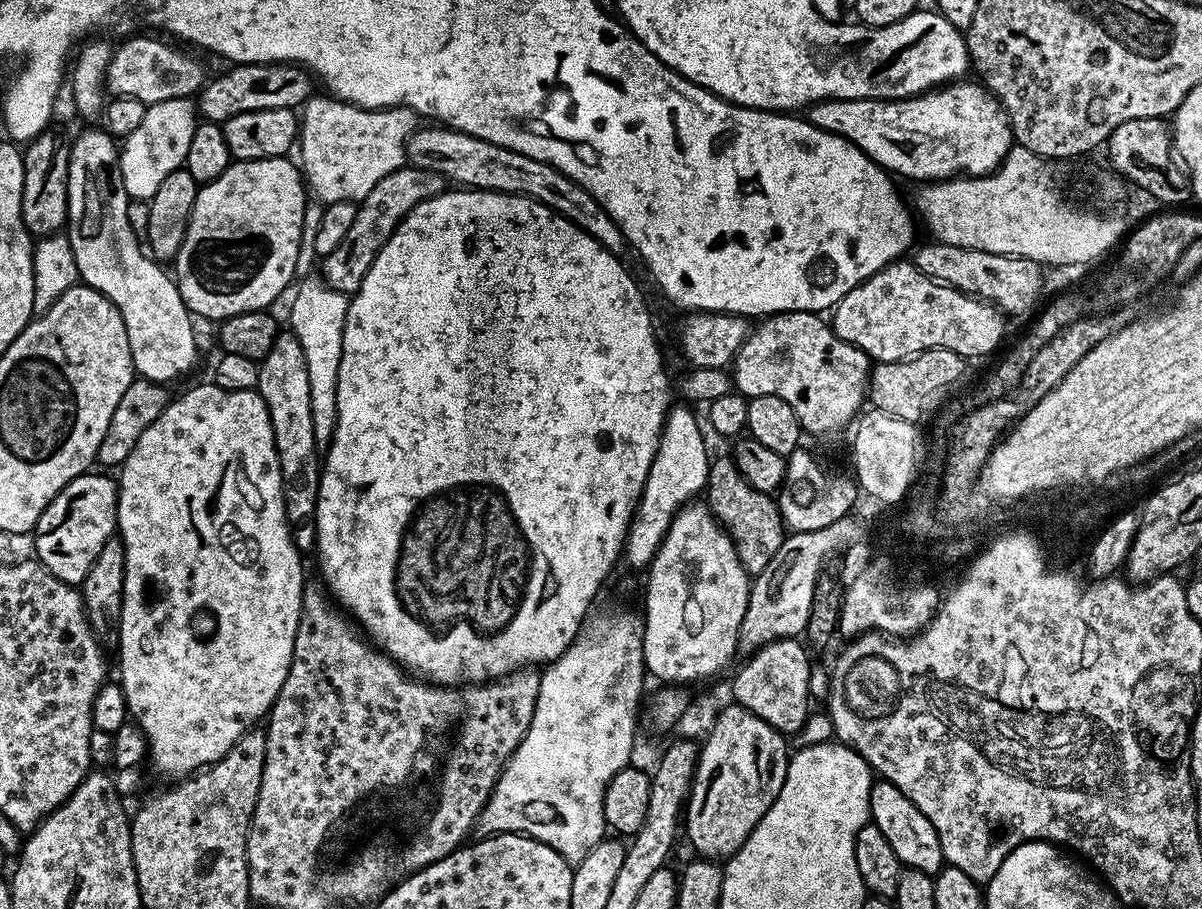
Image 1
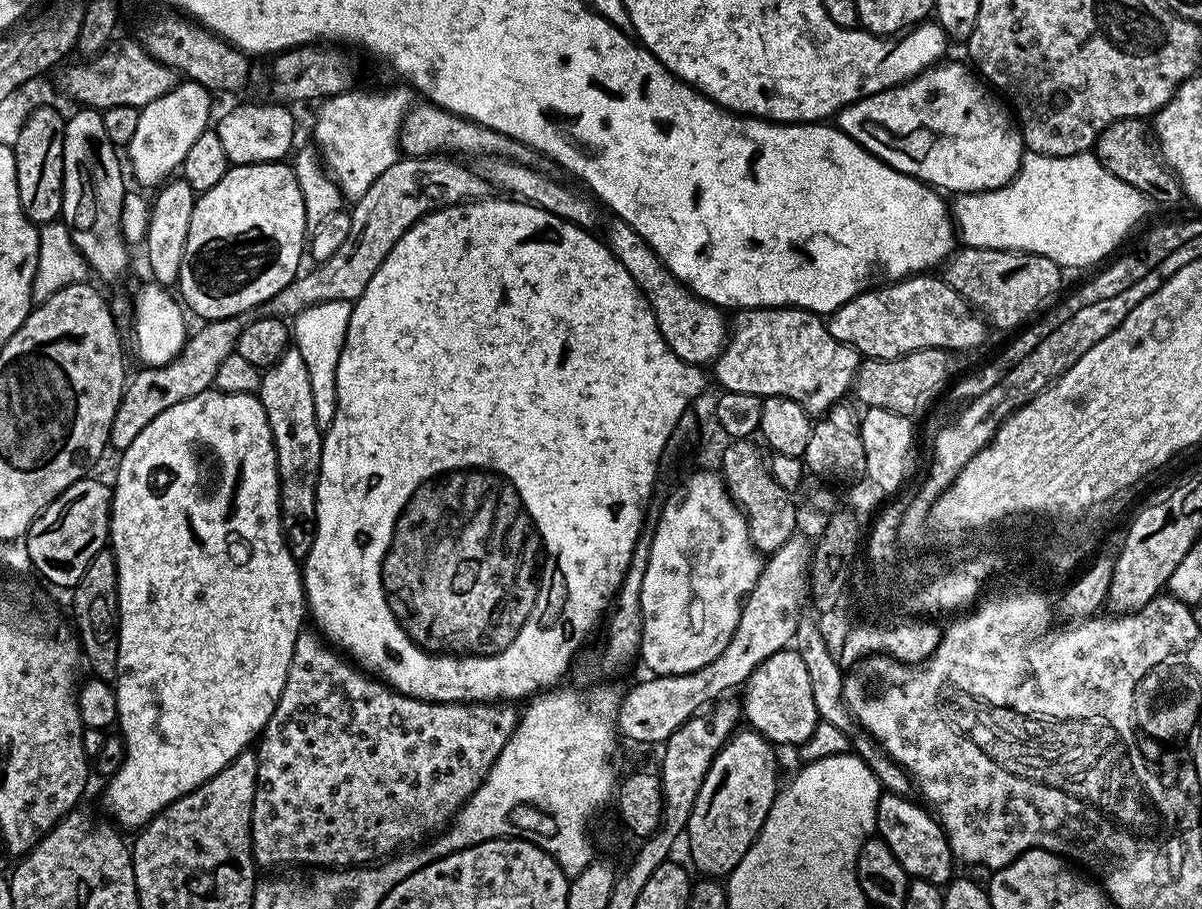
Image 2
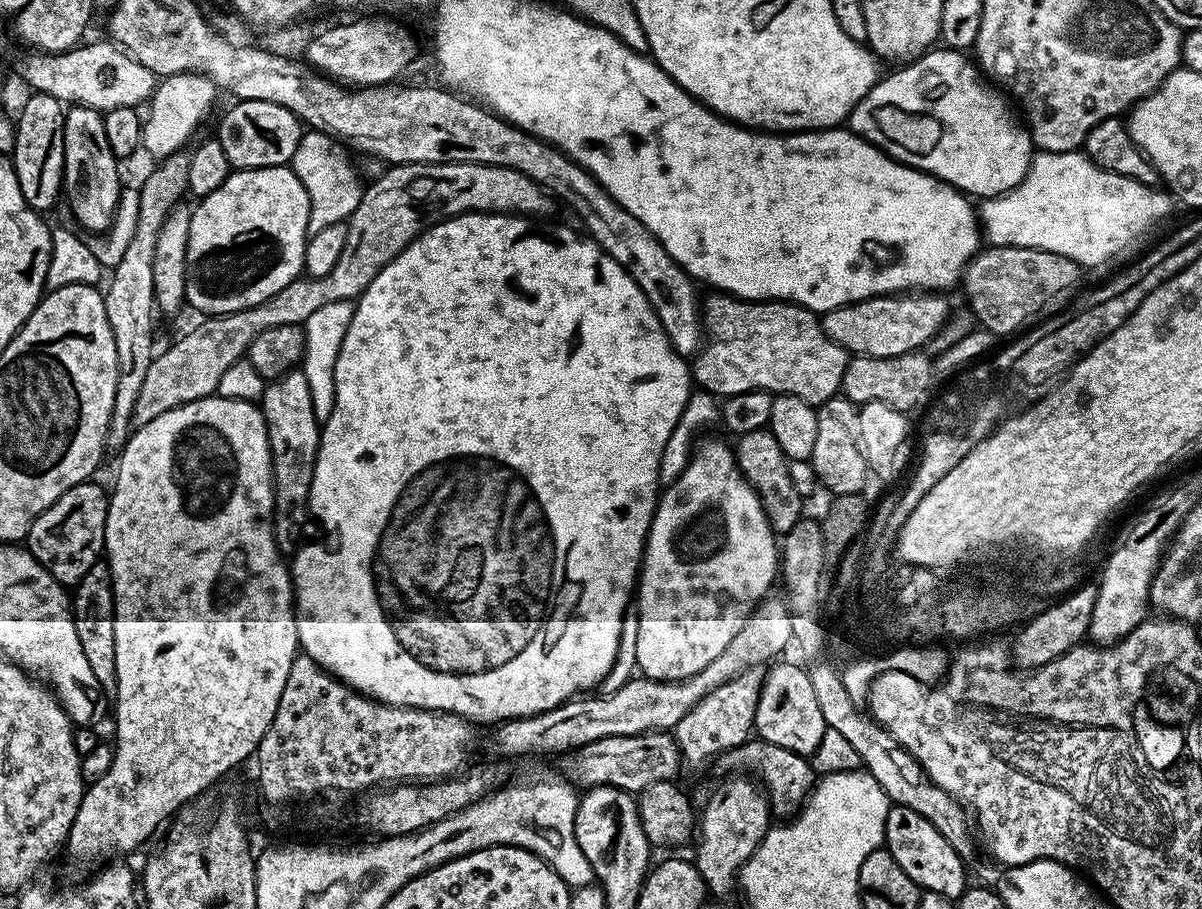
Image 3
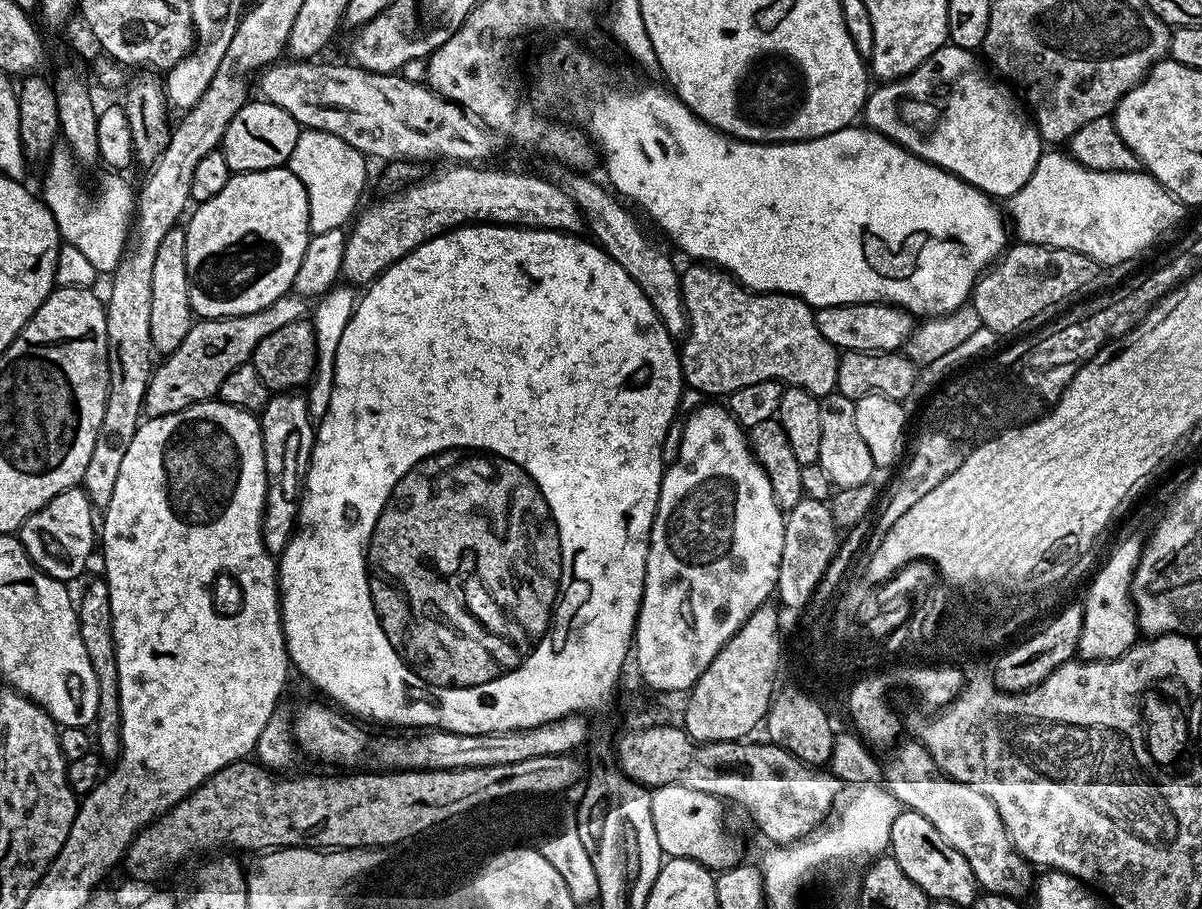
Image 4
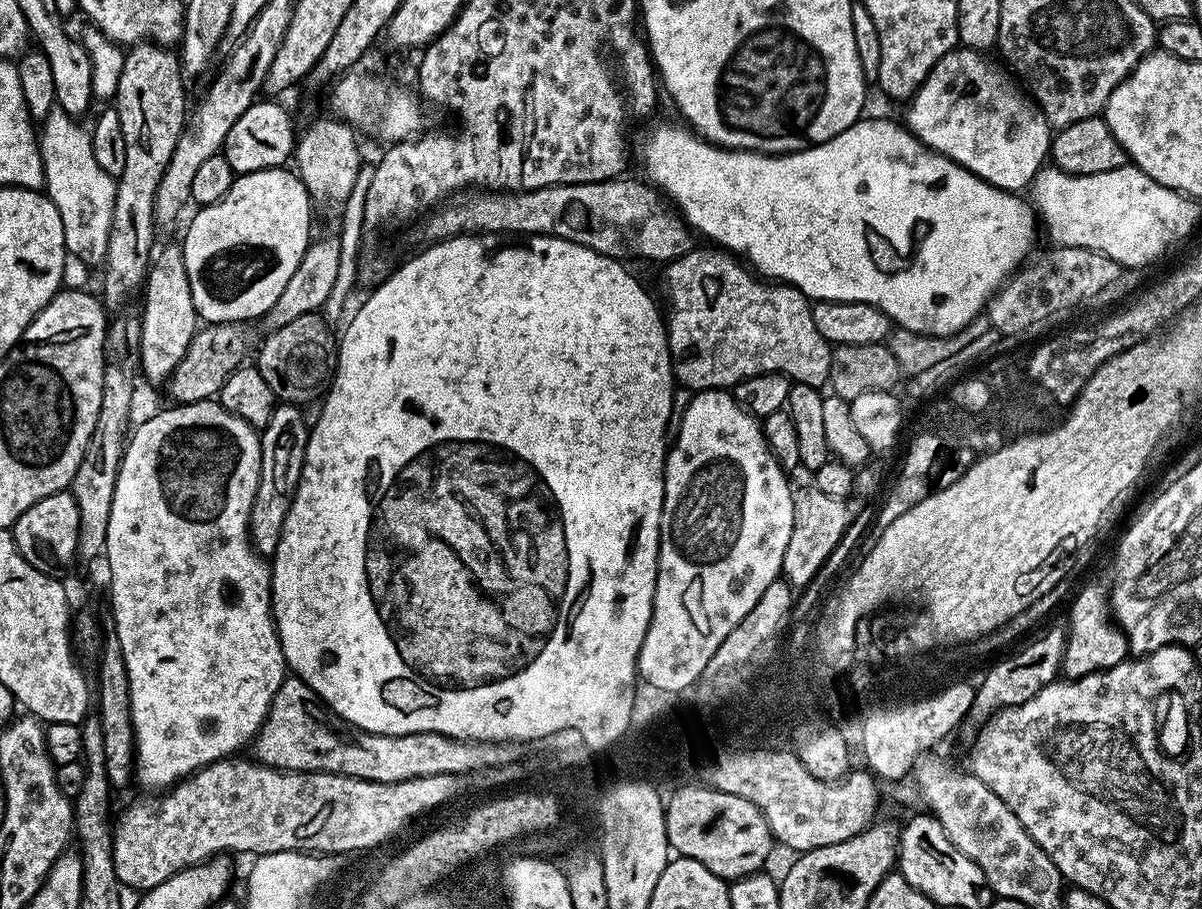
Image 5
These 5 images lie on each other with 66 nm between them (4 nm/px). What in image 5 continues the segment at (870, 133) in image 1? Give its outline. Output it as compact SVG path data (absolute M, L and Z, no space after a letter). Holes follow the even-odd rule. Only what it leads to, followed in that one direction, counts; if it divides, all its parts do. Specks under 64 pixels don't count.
M963 46L947 52L932 67L920 89L907 101L908 113L902 120L908 131L916 135L927 148L948 156L954 163L982 177L987 184L1003 188L1005 192L1019 193L1027 189L1037 172L1045 167L1054 129L1027 91L999 63L991 64L988 58L983 52Z

